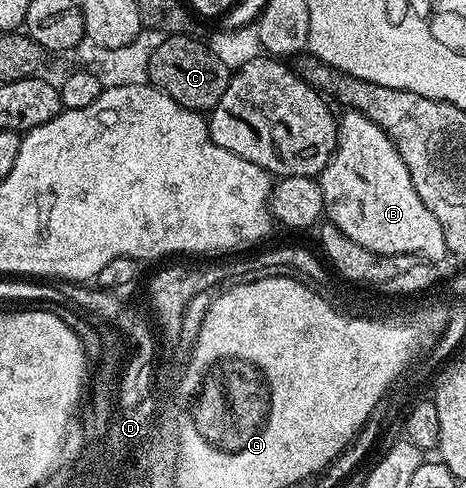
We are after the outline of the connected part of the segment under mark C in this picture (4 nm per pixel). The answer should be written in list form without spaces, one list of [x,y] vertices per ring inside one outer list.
[[[190,35],[165,36],[164,41],[158,43],[158,47],[150,55],[148,81],[166,95],[170,95],[170,99],[174,99],[174,103],[178,103],[184,109],[211,111],[218,103],[218,99],[222,99],[222,95],[226,95],[226,87],[230,83],[233,70],[228,69],[226,63],[222,63],[222,59],[218,59],[218,55],[214,55],[205,42],[203,45],[202,42],[196,40],[200,39],[195,39]]]

